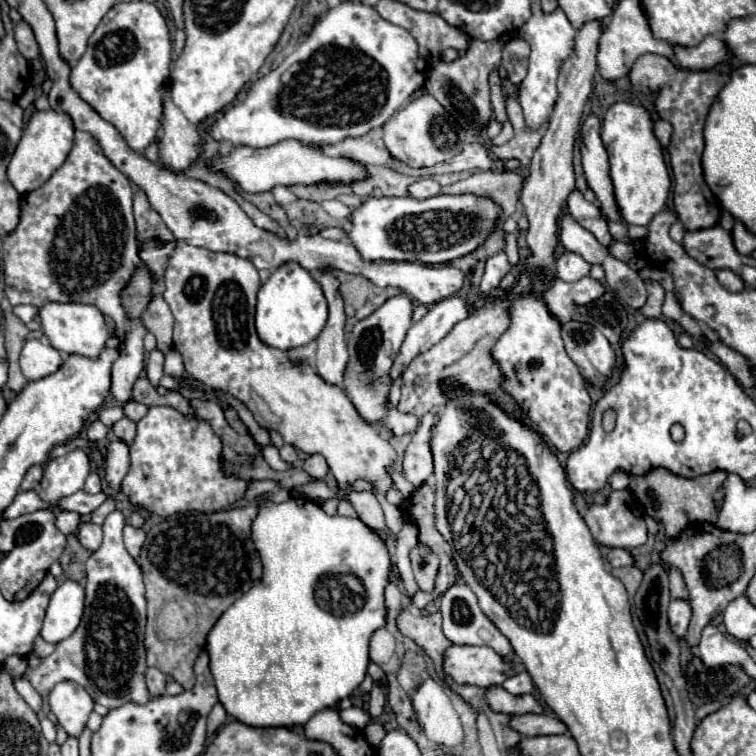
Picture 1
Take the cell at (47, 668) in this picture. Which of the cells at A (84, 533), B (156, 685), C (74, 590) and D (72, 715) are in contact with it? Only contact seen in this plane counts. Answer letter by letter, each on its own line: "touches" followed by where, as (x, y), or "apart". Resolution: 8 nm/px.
A: touches (100, 540)
B: touches (145, 682)
C: touches (81, 617)
D: touches (75, 682)

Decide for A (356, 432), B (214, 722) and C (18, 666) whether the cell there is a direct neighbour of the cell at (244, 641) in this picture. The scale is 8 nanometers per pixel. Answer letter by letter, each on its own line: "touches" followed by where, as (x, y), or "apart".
A: touches (326, 512)
B: touches (224, 708)
C: apart

